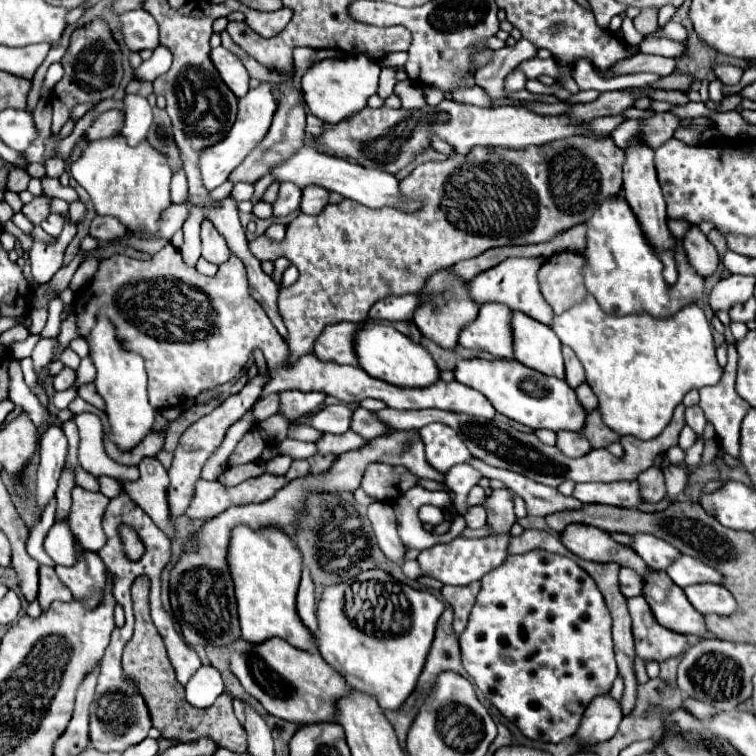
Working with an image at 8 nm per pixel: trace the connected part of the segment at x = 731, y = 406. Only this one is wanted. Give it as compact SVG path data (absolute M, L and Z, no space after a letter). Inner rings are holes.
M728 346L726 348L728 352L728 364L724 368L724 374L720 378L718 384L714 386L706 386L700 390L700 408L704 410L706 414L706 420L714 426L716 430L716 440L718 440L718 446L724 454L730 454L732 458L738 458L740 454L740 422L744 418L744 414L750 410L750 404L746 400L742 400L738 396L738 392L734 390L734 380L736 380L736 360L738 360L738 352L734 346Z

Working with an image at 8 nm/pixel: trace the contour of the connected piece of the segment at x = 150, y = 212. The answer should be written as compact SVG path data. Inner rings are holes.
M124 136L88 142L80 160L70 166L72 178L90 194L96 214L118 218L128 232L158 232L158 220L170 206L172 170L164 156L148 142L128 146Z

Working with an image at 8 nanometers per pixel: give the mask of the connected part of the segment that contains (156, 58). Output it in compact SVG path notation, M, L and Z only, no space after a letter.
M158 46L152 54L150 60L142 62L136 70L134 70L134 78L142 80L142 82L152 82L156 76L162 76L166 72L166 68L170 68L172 64L172 54L168 52L168 48Z

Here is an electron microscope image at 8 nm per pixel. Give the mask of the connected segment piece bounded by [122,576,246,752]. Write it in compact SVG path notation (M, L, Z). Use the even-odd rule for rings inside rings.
M148 576L136 578L130 590L132 590L136 626L134 626L134 636L130 638L130 642L124 648L122 666L124 666L124 672L138 686L140 694L144 696L154 728L158 728L164 738L172 738L178 742L194 742L202 736L208 736L220 748L228 748L232 752L244 752L246 750L246 732L234 716L232 696L228 692L220 694L216 704L206 708L206 710L198 710L194 706L188 706L188 702L184 700L184 686L176 680L176 674L174 674L172 664L168 660L162 636L158 634L158 630L150 618L150 606L148 606L150 578Z

